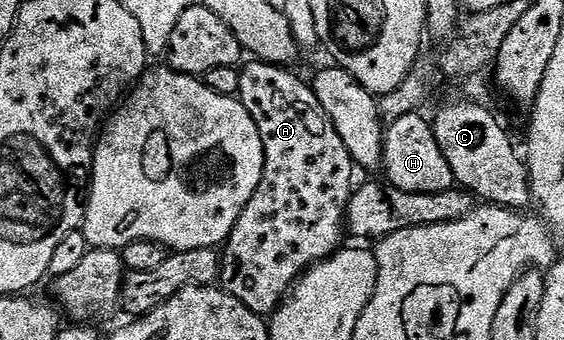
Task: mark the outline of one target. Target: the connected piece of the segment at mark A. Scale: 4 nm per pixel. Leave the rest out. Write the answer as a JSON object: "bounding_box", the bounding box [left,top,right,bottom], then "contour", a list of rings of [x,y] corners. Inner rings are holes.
{"bounding_box":[219,63,355,318],"contour":[[[246,63],[240,69],[237,96],[259,130],[265,165],[255,194],[251,194],[223,245],[219,284],[256,316],[269,318],[281,307],[293,285],[308,268],[320,260],[328,260],[342,247],[341,239],[347,236],[345,211],[349,209],[349,200],[355,191],[355,165],[351,154],[347,154],[347,146],[343,146],[343,138],[339,138],[339,130],[335,130],[331,118],[327,118],[323,106],[319,106],[319,98],[306,81],[304,84],[299,77],[292,76],[289,73],[292,71],[285,66],[249,63],[253,64]]]}

